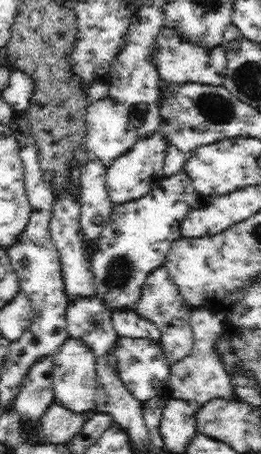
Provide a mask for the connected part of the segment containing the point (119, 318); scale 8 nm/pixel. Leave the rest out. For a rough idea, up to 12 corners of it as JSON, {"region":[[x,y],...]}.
{"region":[[133,308],[110,309],[119,337],[150,338],[162,346],[158,326]]}

